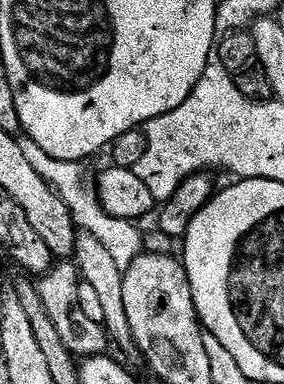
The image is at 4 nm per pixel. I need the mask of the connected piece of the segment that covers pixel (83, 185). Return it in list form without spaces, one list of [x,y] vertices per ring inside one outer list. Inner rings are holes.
[[[22,136],[18,143],[22,154],[30,162],[30,166],[33,166],[34,170],[52,185],[57,195],[70,209],[72,219],[75,221],[78,230],[99,240],[108,250],[110,256],[114,258],[115,265],[118,265],[122,271],[129,268],[143,253],[143,233],[142,231],[140,233],[134,222],[123,218],[113,218],[102,209],[92,176],[89,177],[84,168],[86,166],[82,162],[59,161],[58,158],[51,157],[49,153],[40,149],[35,141],[31,141],[29,136]]]

